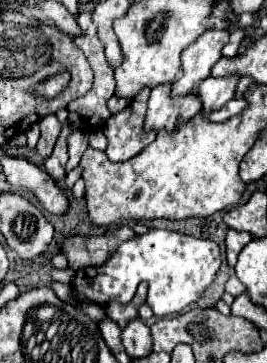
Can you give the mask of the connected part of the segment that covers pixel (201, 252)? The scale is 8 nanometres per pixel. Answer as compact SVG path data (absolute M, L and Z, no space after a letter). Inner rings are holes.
M150 230L134 240L124 242L112 258L100 268L78 270L74 276L74 290L80 300L106 304L110 300L130 302L138 282L148 282L148 304L155 316L178 314L194 304L204 290L216 280L222 266L222 252L218 242L208 238L194 238L172 230Z

